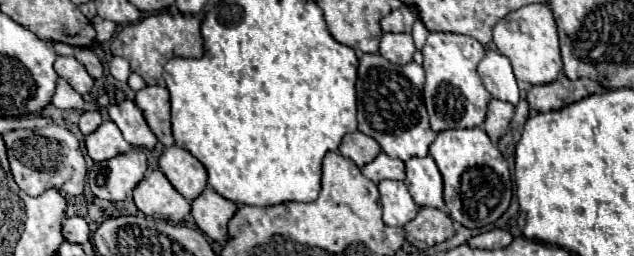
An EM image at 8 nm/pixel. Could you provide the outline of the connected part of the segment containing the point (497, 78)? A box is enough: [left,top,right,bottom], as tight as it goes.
[478,50,518,104]

